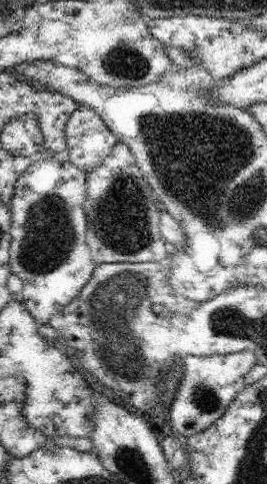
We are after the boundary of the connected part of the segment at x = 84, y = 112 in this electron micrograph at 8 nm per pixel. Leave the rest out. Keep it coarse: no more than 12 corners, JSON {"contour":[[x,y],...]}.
{"contour":[[84,102],[69,117],[63,157],[86,173],[118,143]]}

